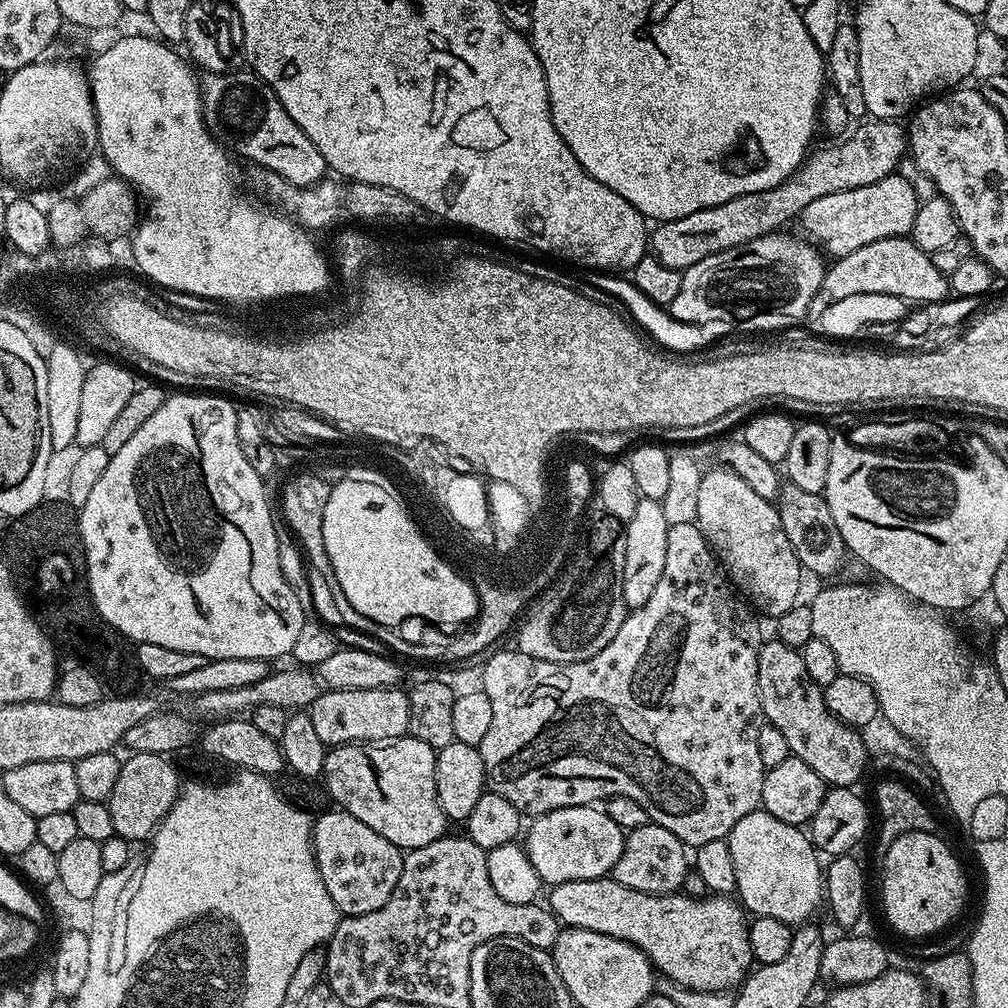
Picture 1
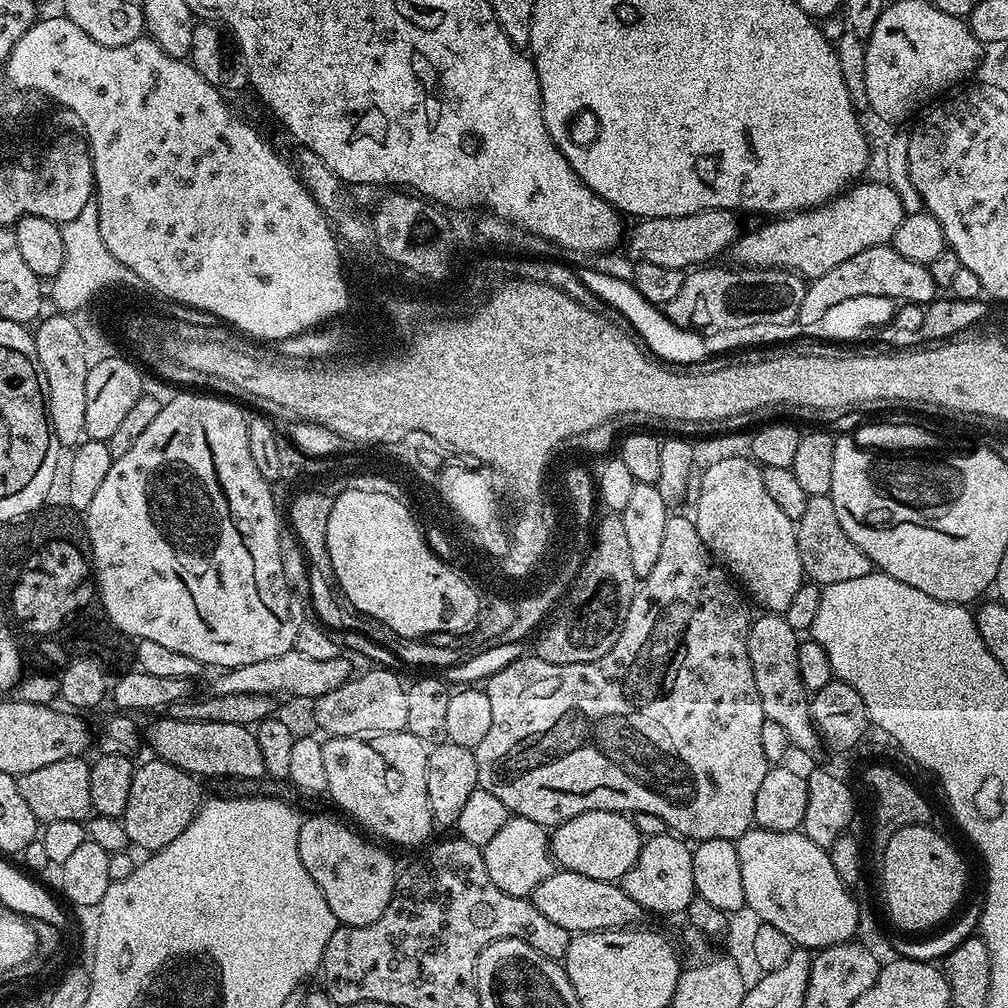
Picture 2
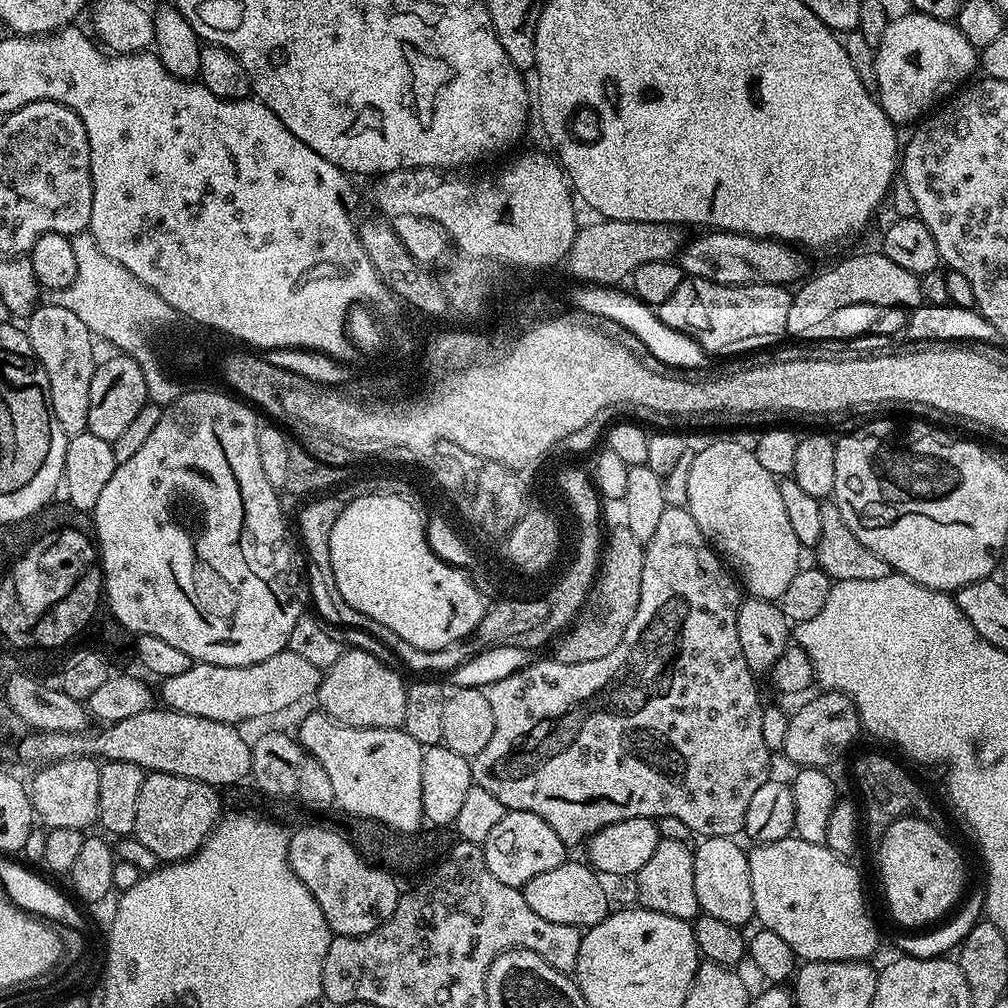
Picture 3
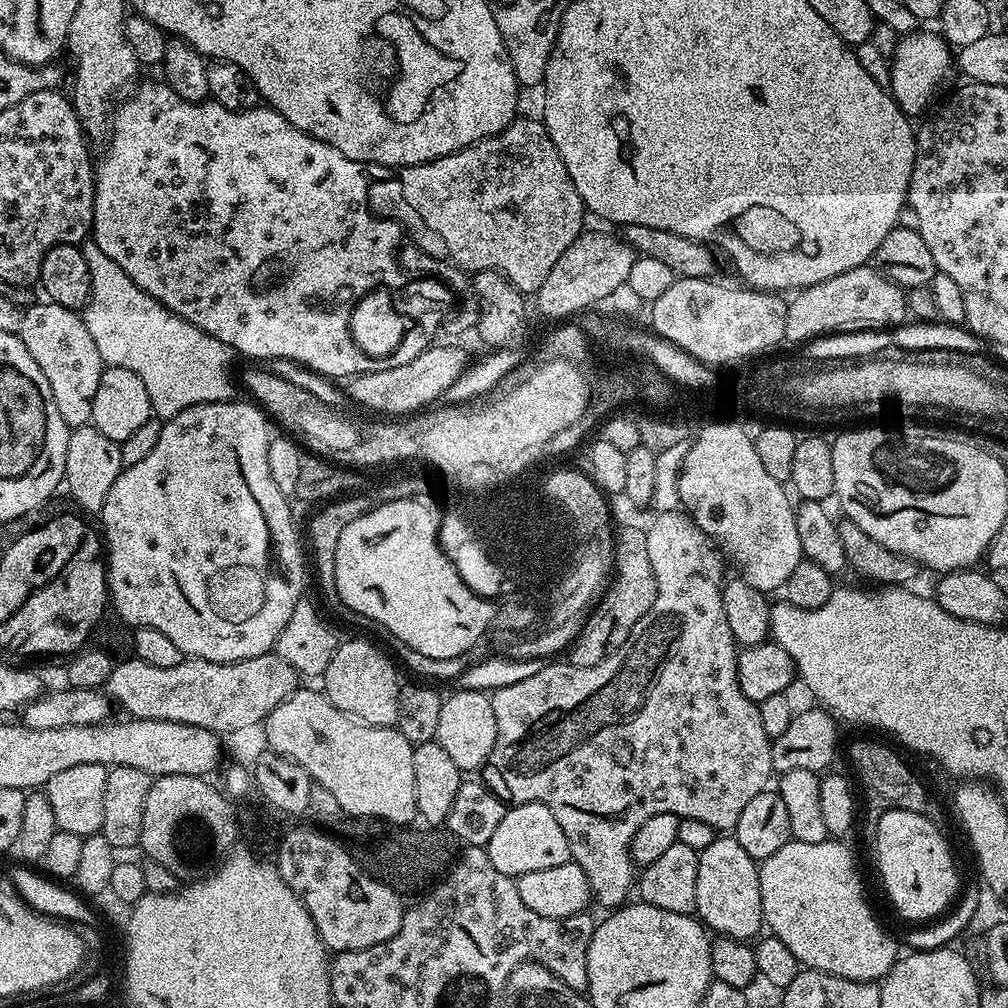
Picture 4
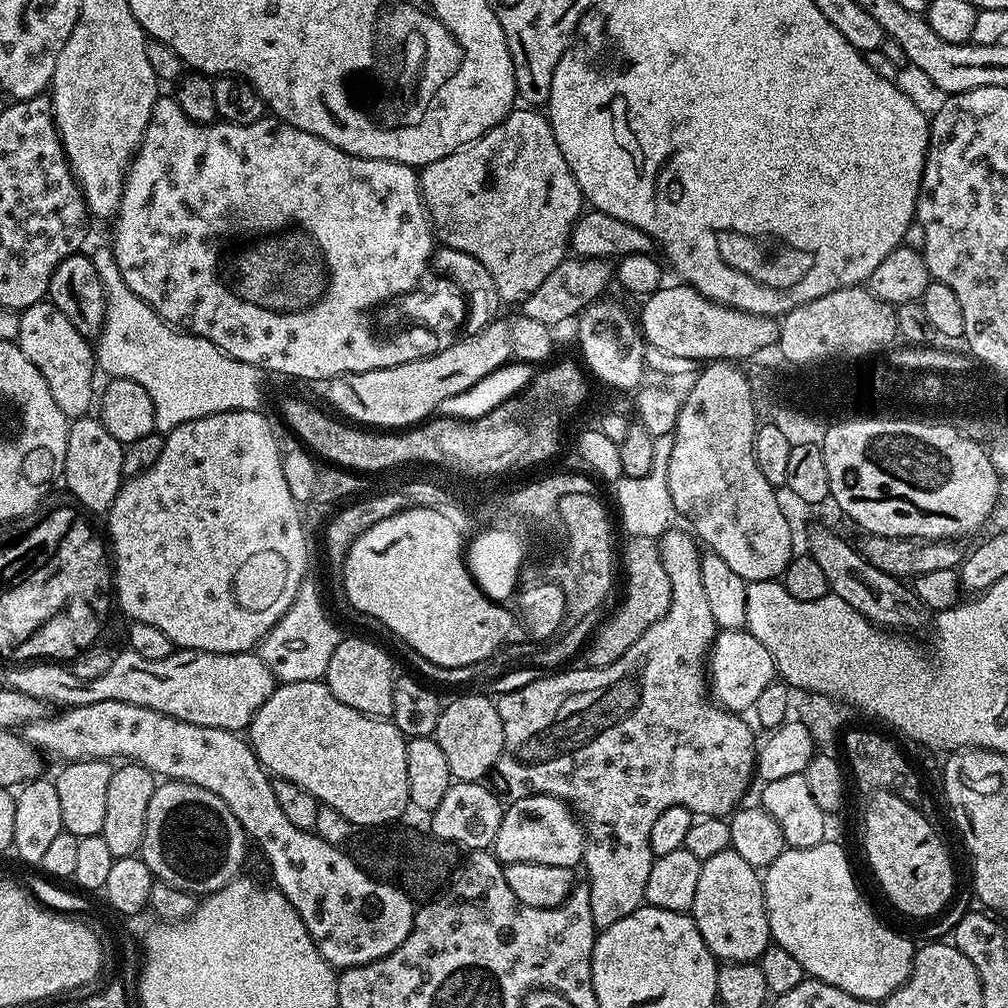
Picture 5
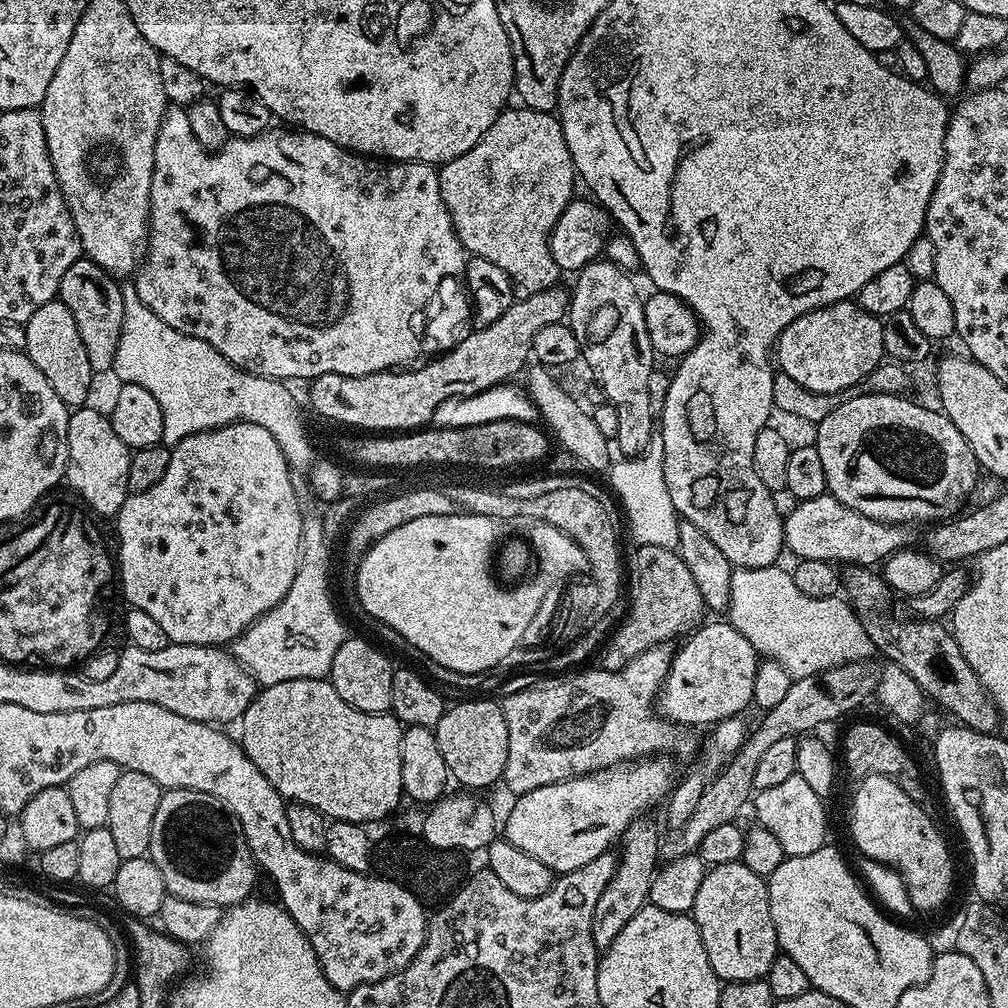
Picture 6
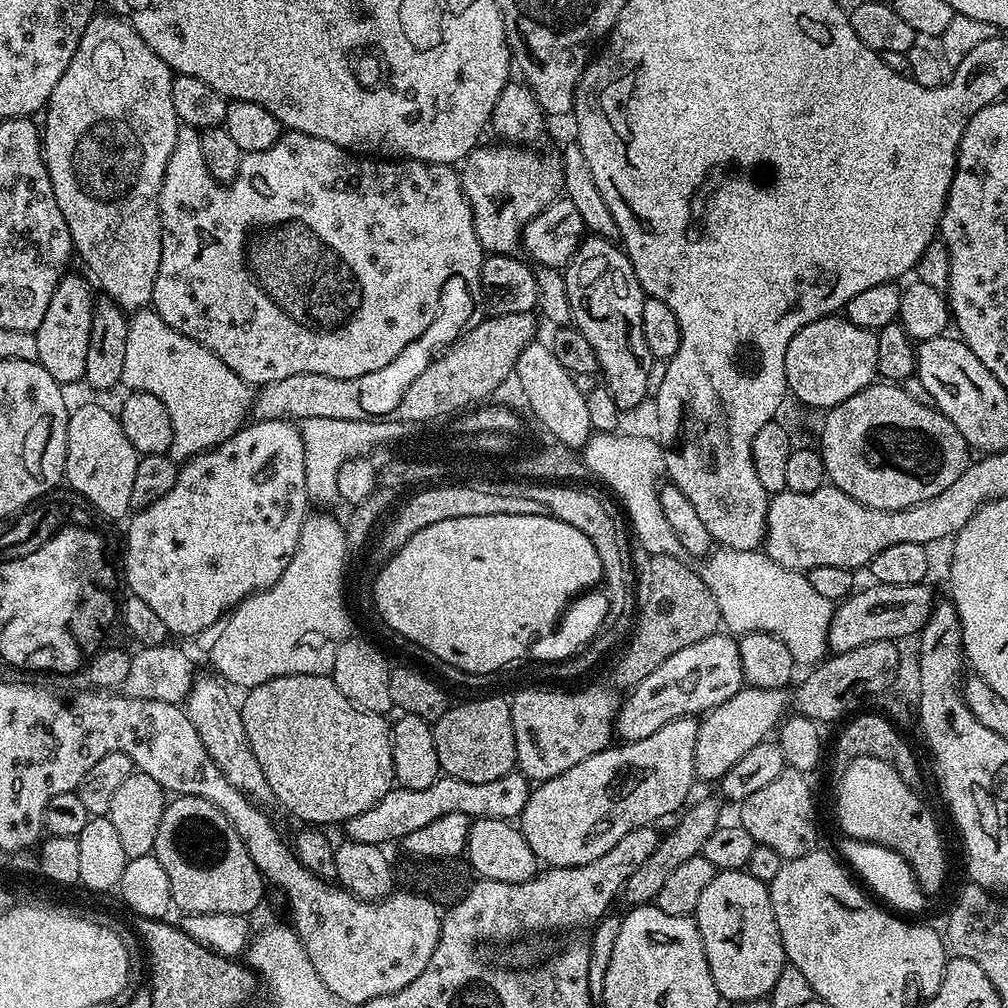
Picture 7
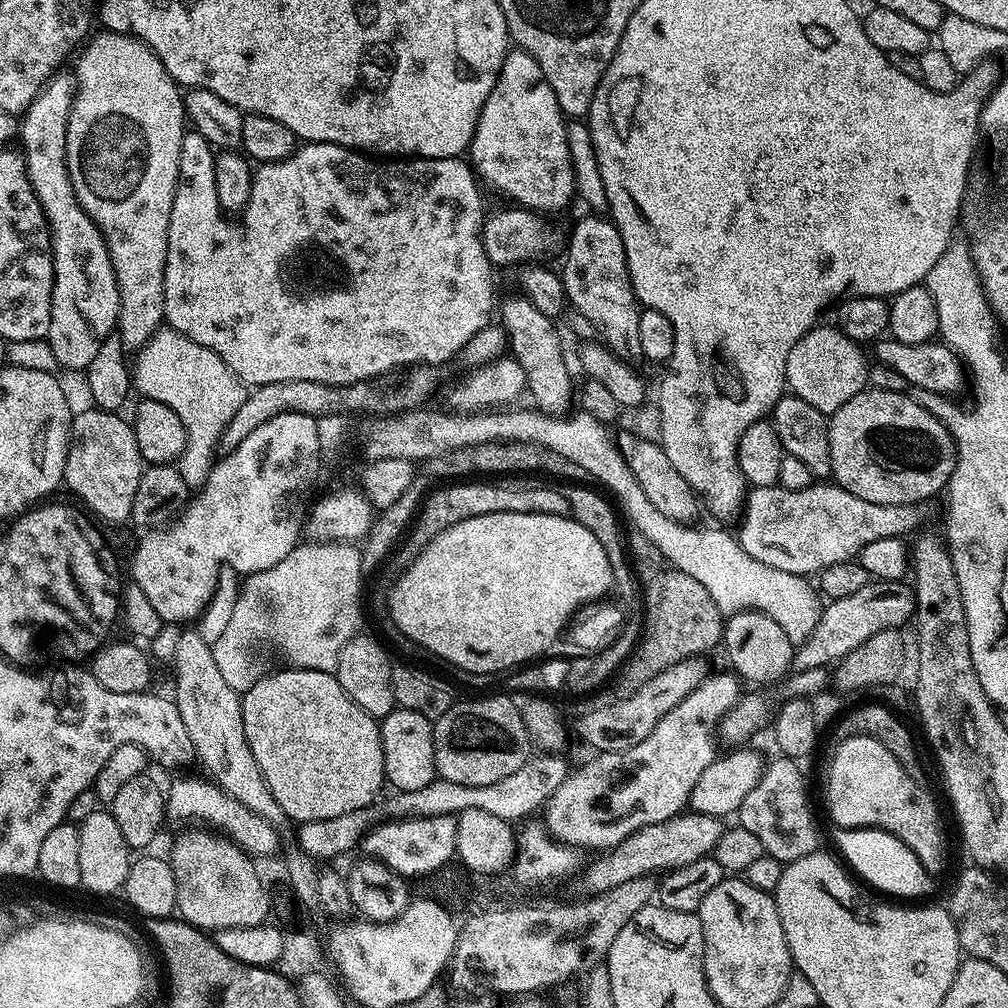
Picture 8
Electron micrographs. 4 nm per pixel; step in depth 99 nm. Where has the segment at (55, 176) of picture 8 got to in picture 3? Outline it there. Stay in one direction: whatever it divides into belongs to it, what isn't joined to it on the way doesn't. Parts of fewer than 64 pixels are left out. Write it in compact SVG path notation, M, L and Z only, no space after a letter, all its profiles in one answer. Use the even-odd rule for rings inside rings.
M44 302L35 307L27 317L26 331L38 362L46 370L50 404L54 418L58 418L58 426L62 426L62 430L70 438L77 436L79 432L88 431L90 378L94 378L98 363L98 356L92 353L92 333L78 319L78 314L74 314L74 310L66 310L55 302Z

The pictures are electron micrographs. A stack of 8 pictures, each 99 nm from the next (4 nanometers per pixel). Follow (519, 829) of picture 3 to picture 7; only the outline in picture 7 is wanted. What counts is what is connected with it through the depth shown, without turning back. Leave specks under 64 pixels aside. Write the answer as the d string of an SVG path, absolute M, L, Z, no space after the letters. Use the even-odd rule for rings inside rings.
M692 718L671 720L666 726L662 726L654 734L650 734L650 738L621 743L619 745L621 748L616 748L617 746L606 747L600 752L595 752L590 758L586 758L586 762L578 762L578 766L570 766L570 770L566 770L554 778L539 781L529 791L526 806L520 811L518 817L520 833L524 835L526 842L530 842L530 850L534 850L537 861L553 868L578 868L582 864L594 862L594 858L602 858L602 854L606 854L610 850L610 846L614 846L614 842L618 842L618 838L630 834L630 830L655 825L657 823L655 820L660 820L663 816L670 815L671 812L677 811L676 813L679 813L689 803L690 797L688 795L692 792L692 783L697 783L698 780L696 775L697 725L697 721Z

